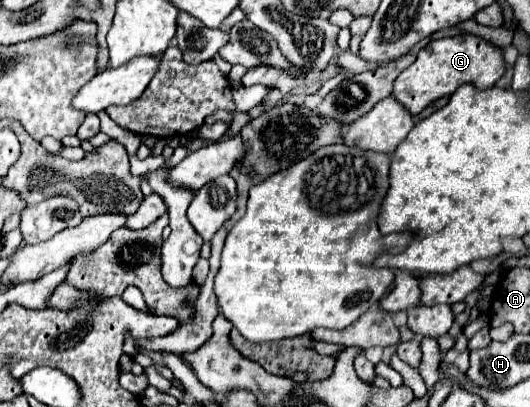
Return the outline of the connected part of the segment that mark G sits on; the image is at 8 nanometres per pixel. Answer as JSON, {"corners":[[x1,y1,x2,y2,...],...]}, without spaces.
{"corners":[[469,33,459,37,445,37,427,43,417,53,417,61,409,65,403,73,399,73,399,77,395,79,391,95,415,117,431,101,445,95,453,95,459,85,471,83,477,89,489,89,501,79,503,73,505,73,505,63,499,47]]}

